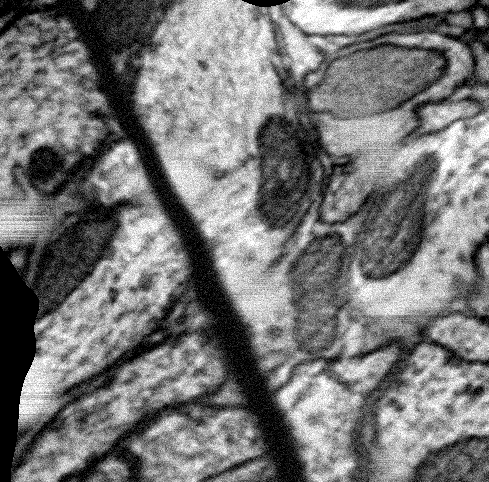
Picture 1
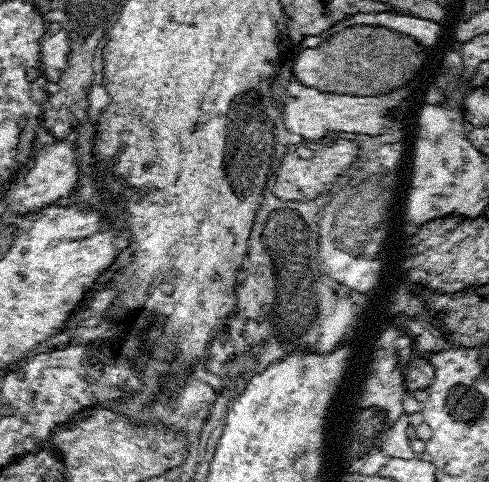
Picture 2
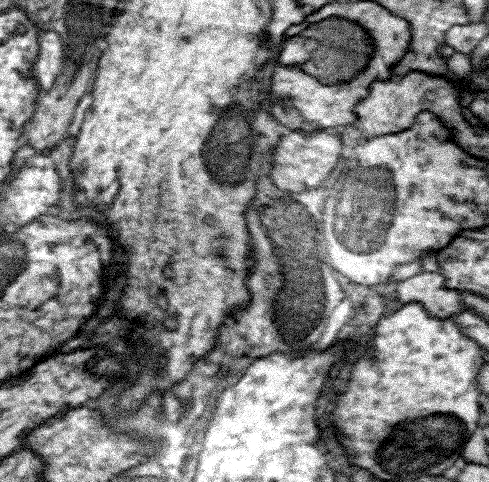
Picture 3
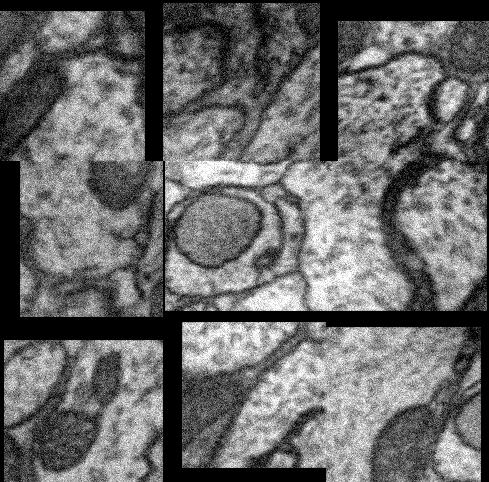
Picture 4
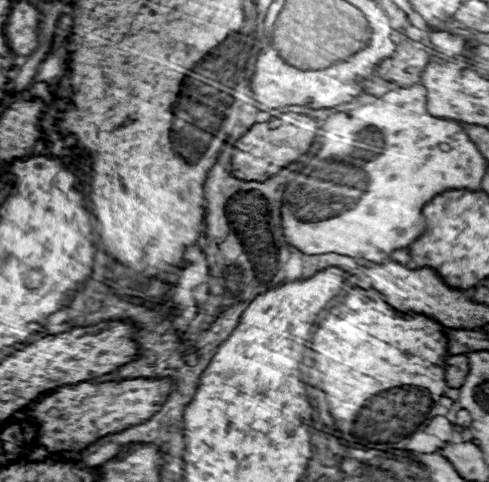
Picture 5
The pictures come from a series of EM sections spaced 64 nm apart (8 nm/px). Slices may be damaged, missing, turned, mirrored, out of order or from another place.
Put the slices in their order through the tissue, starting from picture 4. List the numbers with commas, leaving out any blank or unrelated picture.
4, 5, 1, 2, 3

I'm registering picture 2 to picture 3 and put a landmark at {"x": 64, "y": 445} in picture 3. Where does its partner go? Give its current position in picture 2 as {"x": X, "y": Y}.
{"x": 82, "y": 452}

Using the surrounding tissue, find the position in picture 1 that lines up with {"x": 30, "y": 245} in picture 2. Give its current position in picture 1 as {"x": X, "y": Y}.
{"x": 116, "y": 250}

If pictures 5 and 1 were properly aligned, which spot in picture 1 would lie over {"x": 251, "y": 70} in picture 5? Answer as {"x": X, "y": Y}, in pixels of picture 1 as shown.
{"x": 315, "y": 127}

